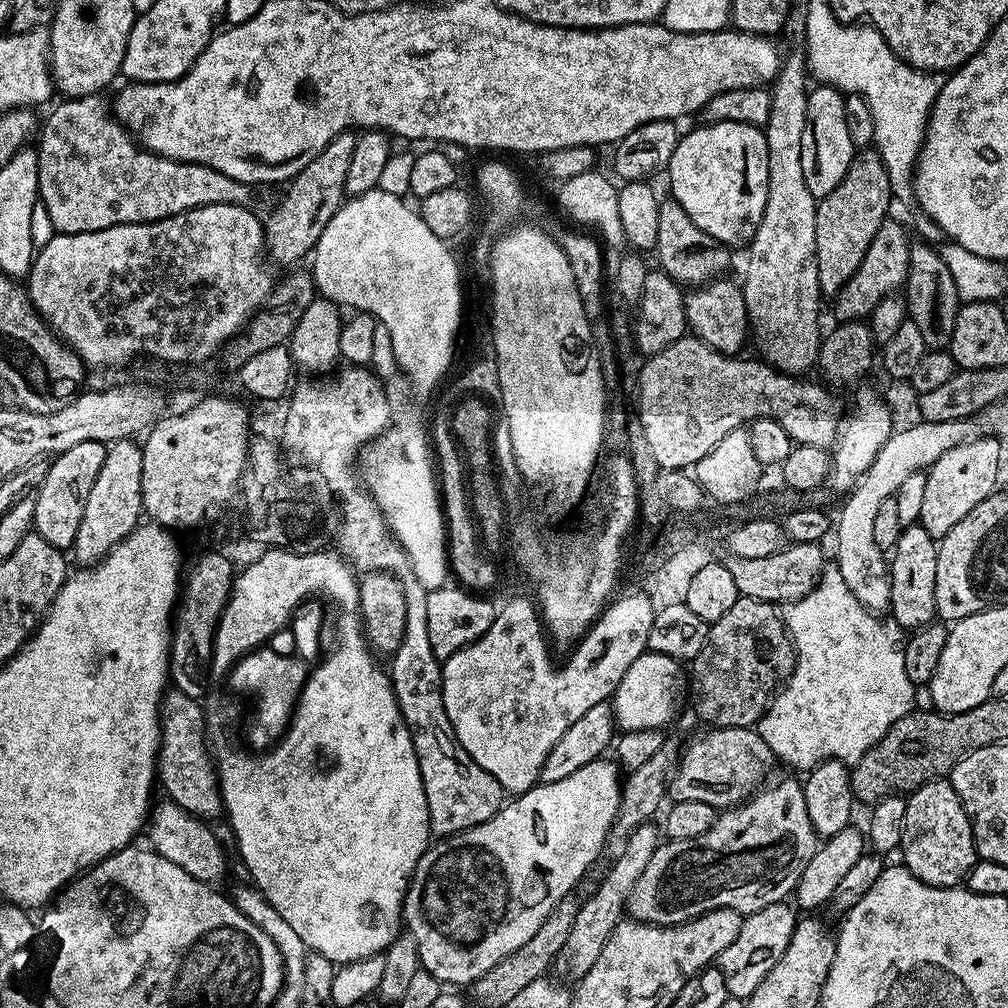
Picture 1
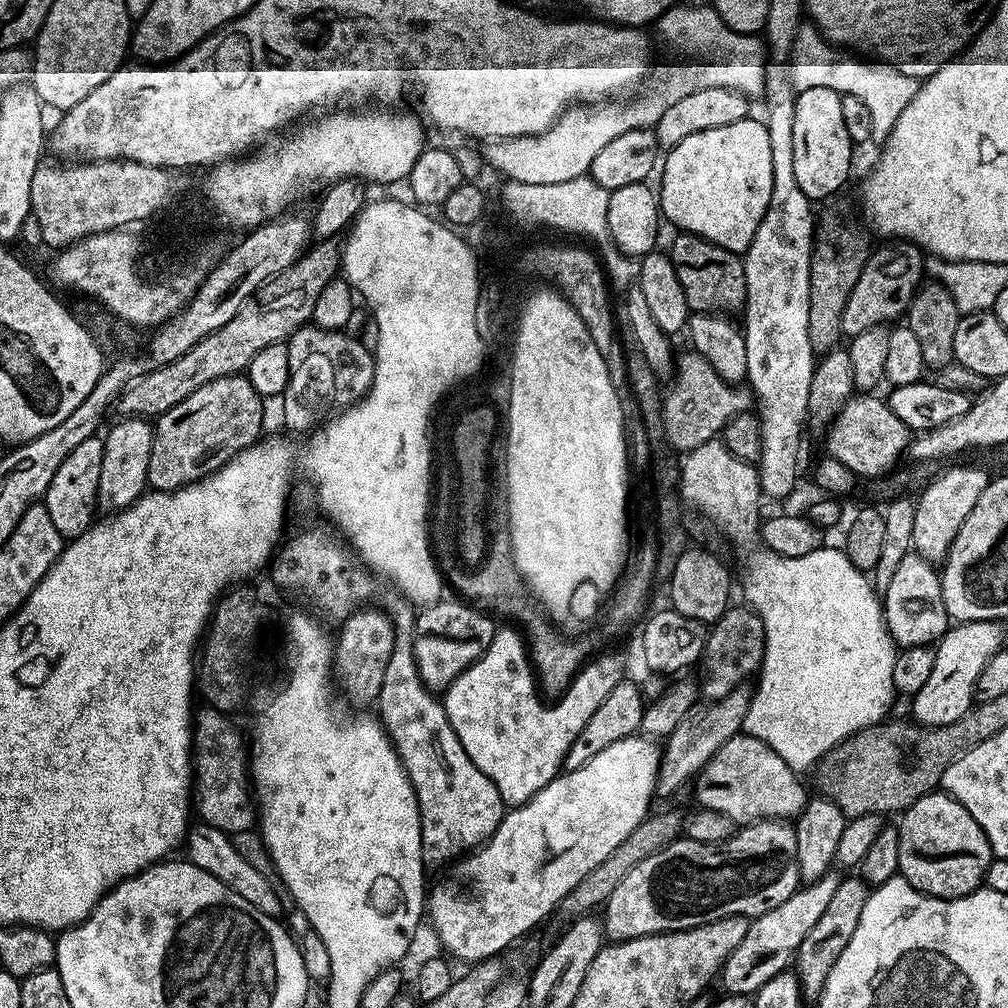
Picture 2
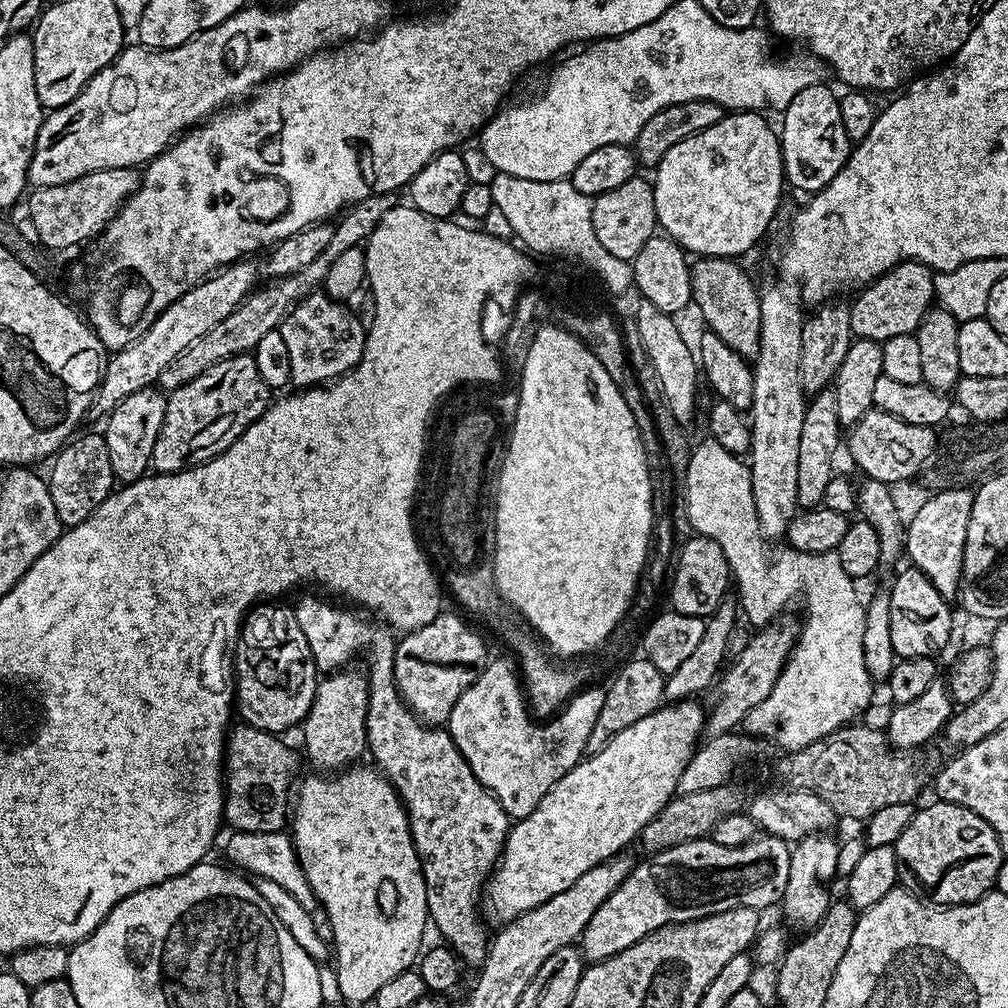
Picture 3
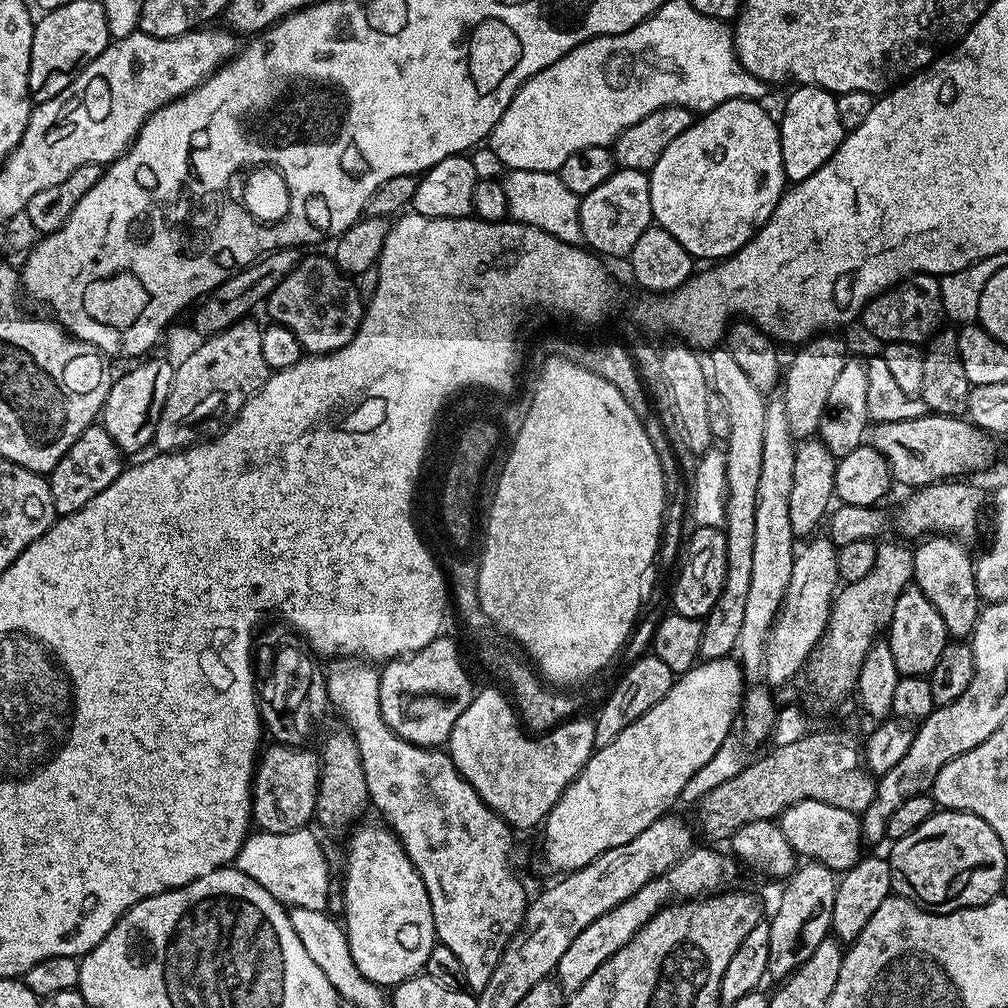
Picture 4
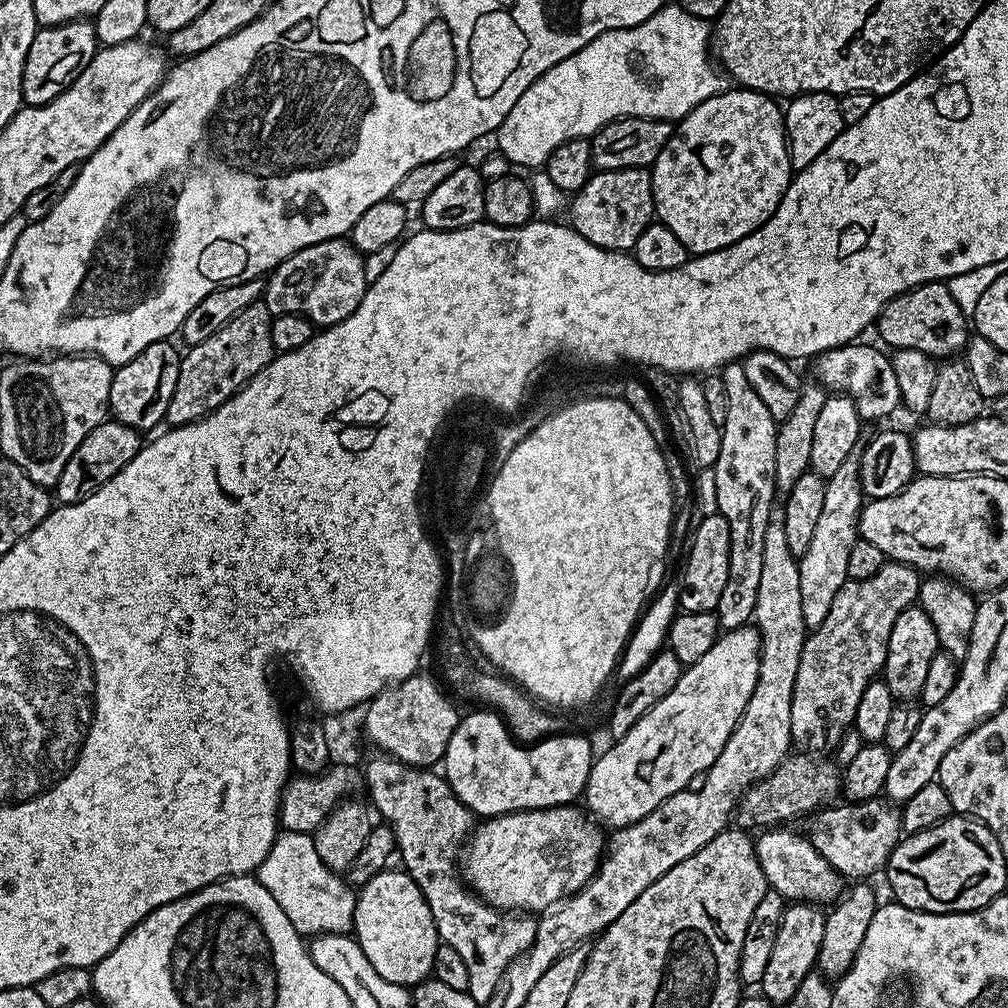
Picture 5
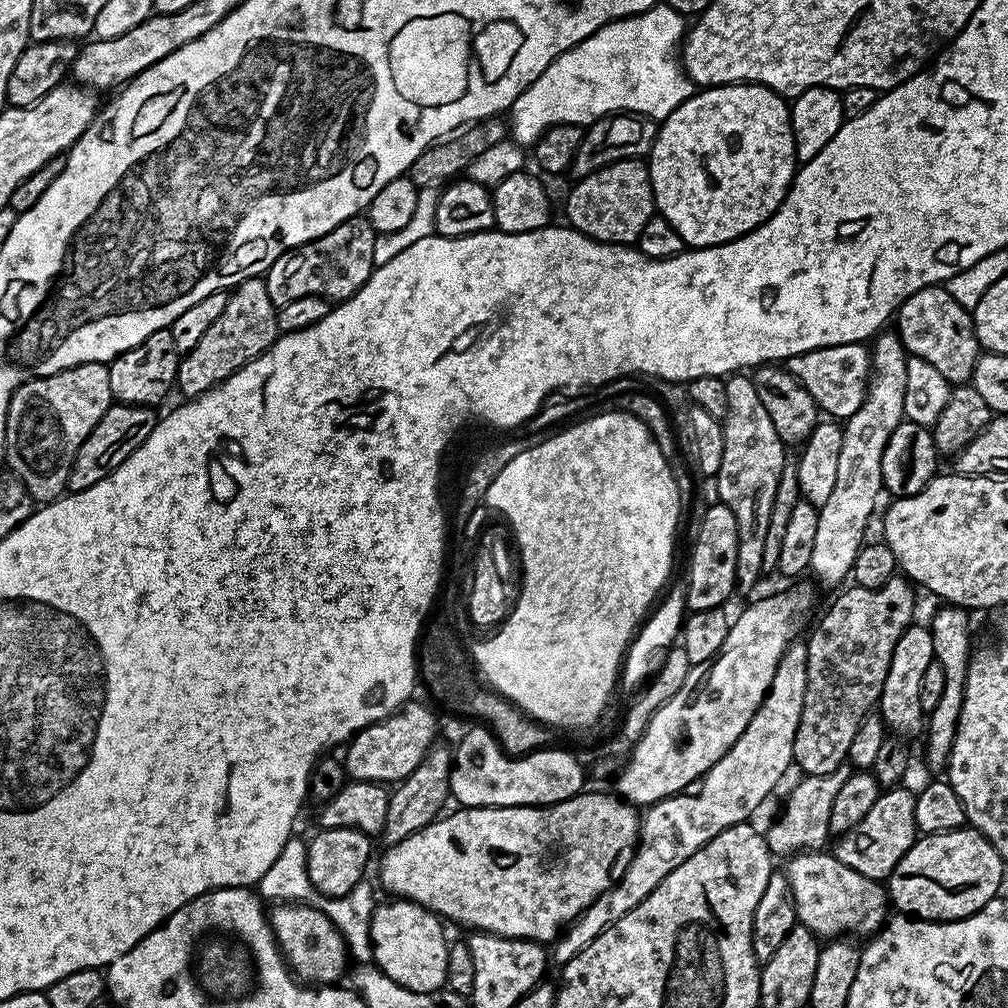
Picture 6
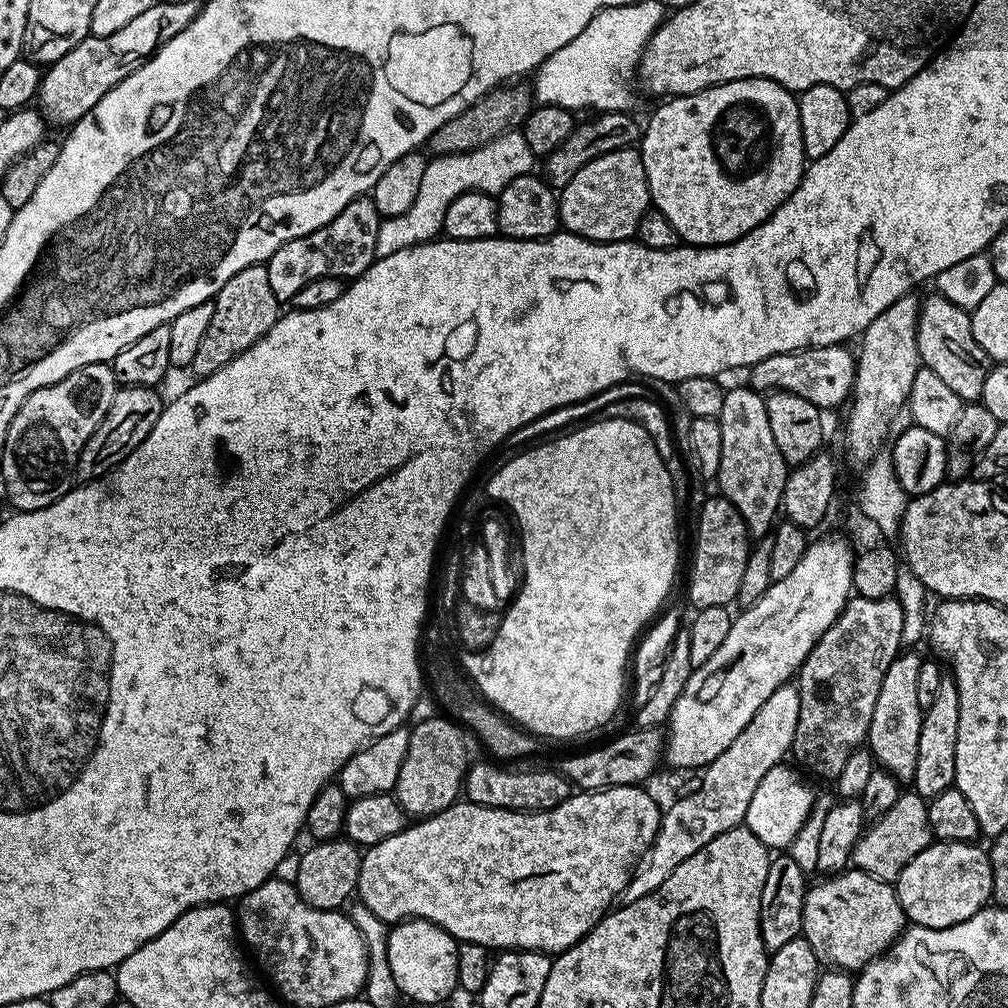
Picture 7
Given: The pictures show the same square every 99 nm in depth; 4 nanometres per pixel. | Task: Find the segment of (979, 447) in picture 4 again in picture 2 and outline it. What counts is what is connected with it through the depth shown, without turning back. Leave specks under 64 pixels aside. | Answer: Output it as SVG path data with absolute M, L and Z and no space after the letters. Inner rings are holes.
M856 394L849 400L847 406L827 425L828 448L827 455L832 456L842 466L850 466L857 477L879 478L887 476L901 463L900 455L910 448L910 430L890 410L890 406L876 394Z

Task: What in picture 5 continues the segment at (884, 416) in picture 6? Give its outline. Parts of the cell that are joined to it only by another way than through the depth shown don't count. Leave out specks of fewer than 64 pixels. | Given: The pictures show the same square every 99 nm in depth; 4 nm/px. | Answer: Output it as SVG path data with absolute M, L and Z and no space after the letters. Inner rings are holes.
M853 454L838 466L833 476L827 477L824 489L826 499L822 502L822 515L814 526L814 538L806 546L806 554L799 557L802 578L802 618L805 629L822 626L838 590L849 580L850 550L858 539L857 528L861 508L866 503L864 488L860 485L860 457Z

